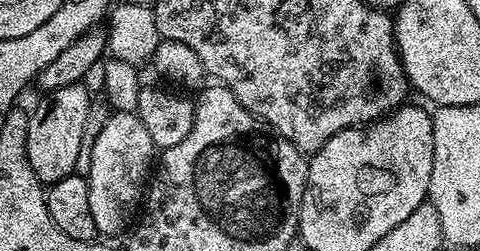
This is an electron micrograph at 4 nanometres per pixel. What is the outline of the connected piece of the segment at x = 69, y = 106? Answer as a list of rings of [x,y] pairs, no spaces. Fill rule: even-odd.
[[[84,83],[63,86],[48,97],[49,105],[46,108],[32,109],[29,112],[27,158],[42,185],[54,184],[75,173],[76,160],[79,158],[82,145],[83,128],[91,109],[89,92],[85,87]]]

